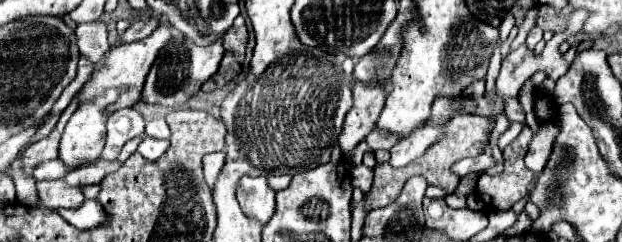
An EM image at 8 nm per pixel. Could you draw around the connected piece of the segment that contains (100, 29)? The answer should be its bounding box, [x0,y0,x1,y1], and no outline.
[75,22,109,62]

